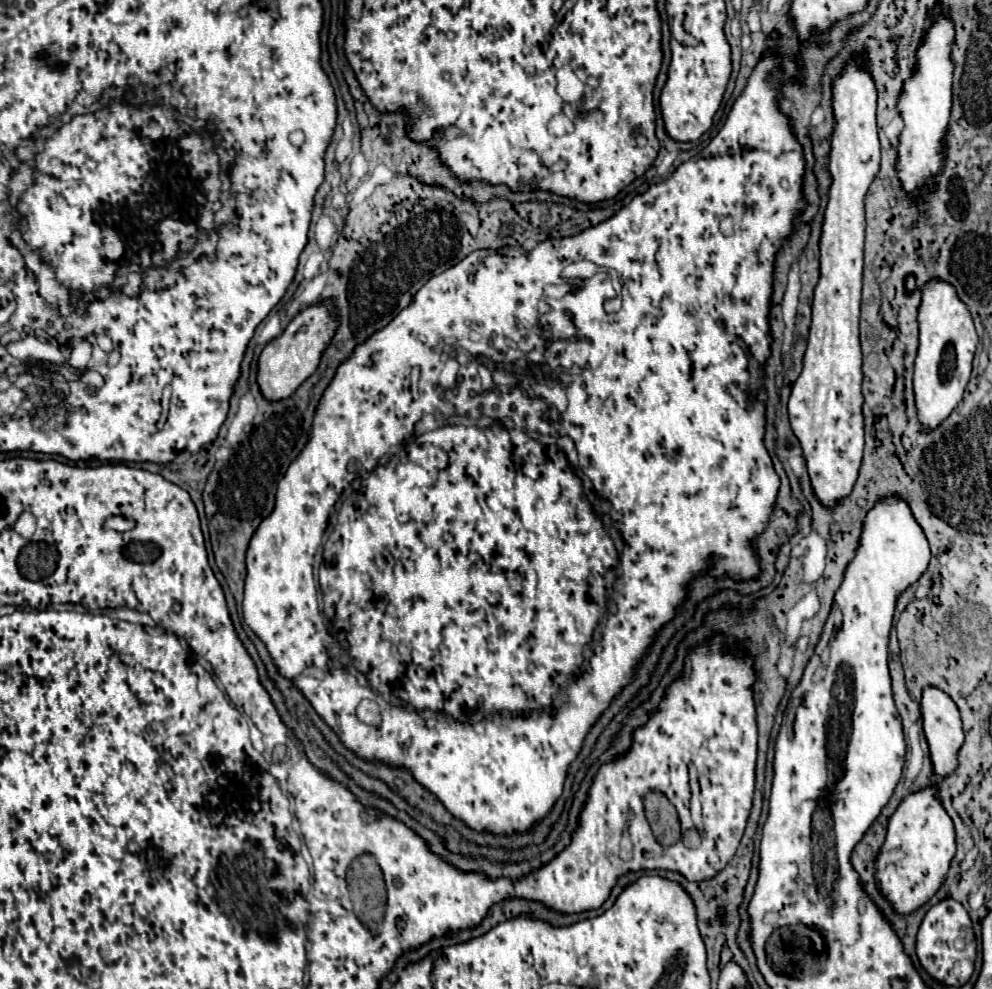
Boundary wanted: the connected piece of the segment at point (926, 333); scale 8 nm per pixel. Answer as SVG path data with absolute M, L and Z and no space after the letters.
M930 280L922 292L918 314L920 350L914 362L914 396L918 422L924 432L936 430L962 400L964 388L972 372L972 358L976 350L976 330L968 308L956 296L956 290L942 280Z

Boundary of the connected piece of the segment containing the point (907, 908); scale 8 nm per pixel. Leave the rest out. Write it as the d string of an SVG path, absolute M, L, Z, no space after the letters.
M930 784L908 794L888 820L886 842L876 858L876 878L882 894L902 914L914 912L928 902L946 878L950 860L956 854L954 824L938 798L938 786Z

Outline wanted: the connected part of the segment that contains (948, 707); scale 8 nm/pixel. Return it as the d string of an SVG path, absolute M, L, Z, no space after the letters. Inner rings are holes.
M928 686L922 690L922 720L924 720L924 734L928 740L928 748L930 748L930 762L932 762L932 772L936 776L948 776L958 768L958 752L964 744L964 728L962 728L962 718L960 718L960 710L954 704L954 700L950 698L950 694L946 694L944 690L936 688L936 686Z

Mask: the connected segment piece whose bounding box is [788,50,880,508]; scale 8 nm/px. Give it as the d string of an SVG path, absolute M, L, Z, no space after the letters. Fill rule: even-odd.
M856 52L832 82L834 132L828 170L832 176L820 238L820 282L812 300L812 326L804 370L788 400L790 426L800 440L812 492L824 508L834 508L850 496L864 450L862 422L862 354L858 340L864 196L880 168L876 132L876 84L868 68L868 52Z

